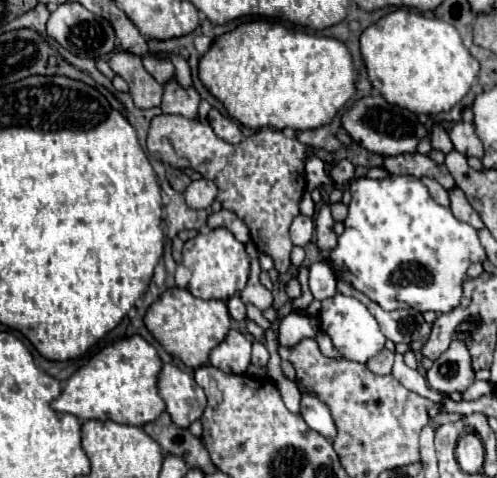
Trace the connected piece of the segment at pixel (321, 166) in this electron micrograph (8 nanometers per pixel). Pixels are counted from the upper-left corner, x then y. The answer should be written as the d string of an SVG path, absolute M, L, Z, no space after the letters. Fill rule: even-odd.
M309 152L305 158L305 174L307 174L307 190L315 190L325 180L325 162L315 154Z

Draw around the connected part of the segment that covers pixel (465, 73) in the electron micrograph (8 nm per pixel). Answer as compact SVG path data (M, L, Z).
M405 8L389 12L381 20L365 28L359 38L359 44L371 86L379 90L381 96L389 100L389 104L409 108L415 114L439 114L451 110L469 92L479 72L479 62L463 46L459 32L451 24L437 18L425 18Z

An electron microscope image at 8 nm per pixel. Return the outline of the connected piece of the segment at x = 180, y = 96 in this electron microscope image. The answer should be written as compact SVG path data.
M175 80L163 86L163 102L161 110L165 114L179 114L185 118L195 118L197 116L197 106L199 106L199 94L195 88L183 90Z

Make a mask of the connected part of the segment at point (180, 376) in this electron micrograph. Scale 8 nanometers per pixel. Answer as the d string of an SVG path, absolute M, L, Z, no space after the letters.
M163 364L157 376L157 388L159 388L159 396L167 404L167 412L171 414L177 426L189 428L193 420L201 418L203 408L207 404L205 394L187 372L177 368L175 364Z

